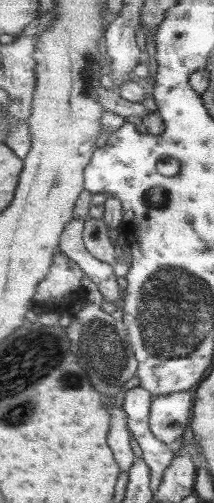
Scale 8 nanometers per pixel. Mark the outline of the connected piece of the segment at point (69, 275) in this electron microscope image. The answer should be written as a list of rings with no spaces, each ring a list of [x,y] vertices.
[[[59,250],[55,254],[48,276],[37,288],[33,298],[34,305],[44,313],[59,313],[66,319],[70,308],[83,302],[84,275],[86,274],[82,267]]]

